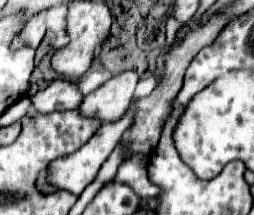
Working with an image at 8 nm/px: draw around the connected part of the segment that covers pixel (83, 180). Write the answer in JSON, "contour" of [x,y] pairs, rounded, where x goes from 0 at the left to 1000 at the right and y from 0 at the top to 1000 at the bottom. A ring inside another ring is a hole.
{"contour":[[[516,498],[516,516],[508,516],[500,535],[484,535],[476,553],[398,572],[398,600],[382,600],[374,628],[366,628],[319,693],[303,693],[295,712],[280,712],[280,721],[264,721],[264,730],[217,740],[217,749],[193,767],[193,851],[224,860],[232,879],[256,879],[256,888],[280,888],[280,898],[295,898],[295,907],[319,907],[319,888],[374,833],[390,777],[406,767],[406,749],[421,740],[421,721],[437,712],[437,693],[476,656],[484,619],[516,600],[516,581],[524,581],[524,535],[531,535],[531,507]]]}

